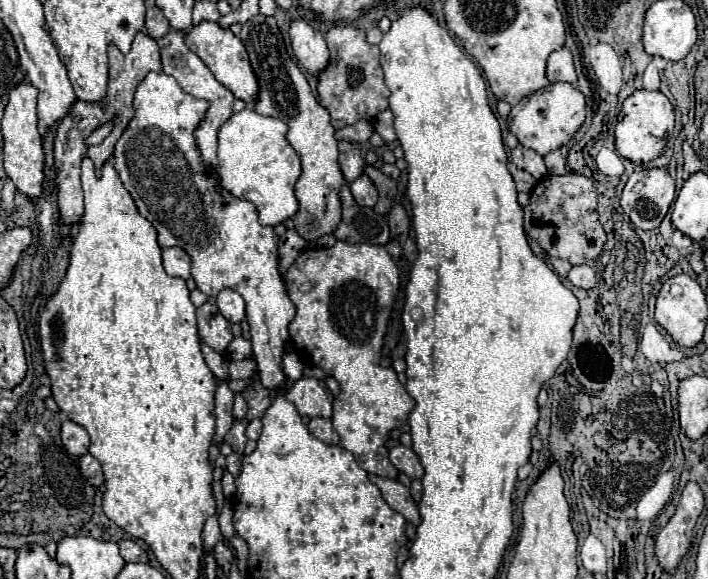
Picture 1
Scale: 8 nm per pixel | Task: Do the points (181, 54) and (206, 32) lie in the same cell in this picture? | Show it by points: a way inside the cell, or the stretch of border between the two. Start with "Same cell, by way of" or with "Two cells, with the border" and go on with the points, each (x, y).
Two cells, with the border (186, 32), (185, 43), (187, 47), (207, 65), (215, 79), (229, 89), (236, 98)

